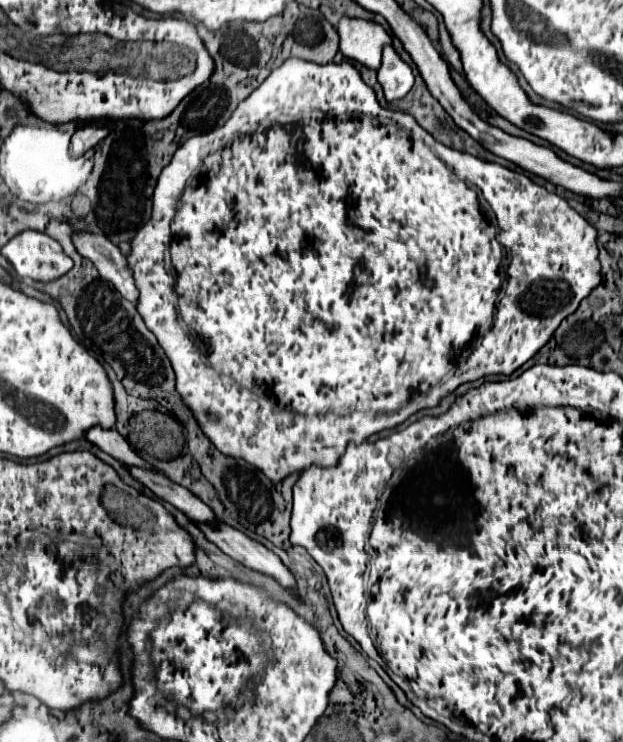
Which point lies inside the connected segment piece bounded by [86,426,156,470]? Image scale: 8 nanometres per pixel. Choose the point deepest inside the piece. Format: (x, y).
(109, 441)

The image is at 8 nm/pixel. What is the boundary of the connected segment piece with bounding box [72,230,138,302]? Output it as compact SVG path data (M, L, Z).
M76 230L72 234L72 244L76 252L90 260L100 276L112 282L126 300L136 302L138 292L132 280L132 272L128 272L128 264L118 246L114 246L104 234L92 234L84 230Z

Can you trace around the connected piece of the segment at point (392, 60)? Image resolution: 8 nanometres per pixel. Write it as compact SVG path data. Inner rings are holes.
M388 44L382 48L382 64L378 68L378 82L388 102L404 98L414 84L414 74L410 66Z

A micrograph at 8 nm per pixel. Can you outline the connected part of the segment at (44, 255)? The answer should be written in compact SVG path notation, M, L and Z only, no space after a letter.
M24 230L14 236L2 254L12 262L22 278L50 282L72 268L72 260L62 252L60 244L44 232Z

